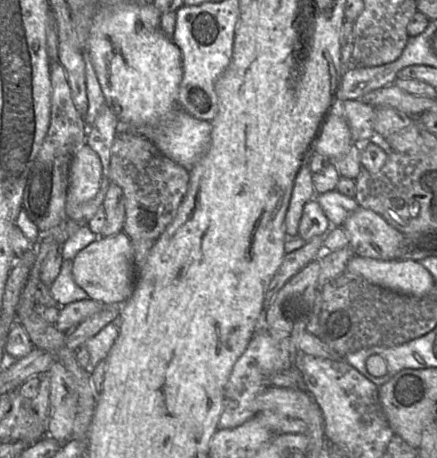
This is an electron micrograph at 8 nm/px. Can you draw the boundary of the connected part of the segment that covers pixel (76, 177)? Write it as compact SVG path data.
M83 144L71 163L67 198L74 204L92 200L100 189L101 179L99 156L88 145Z

